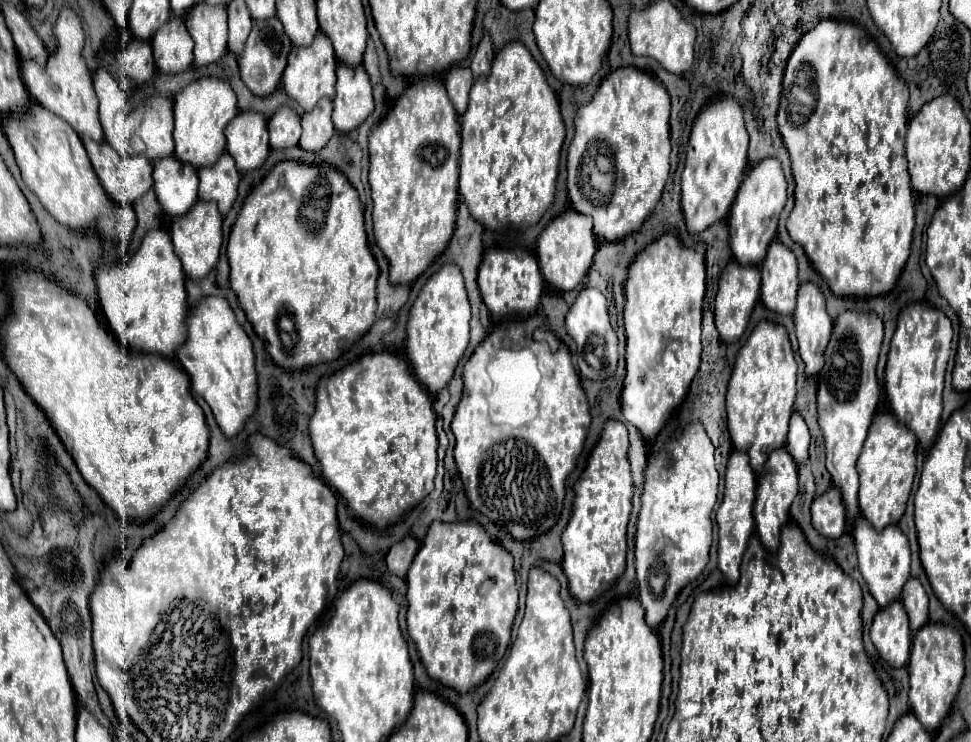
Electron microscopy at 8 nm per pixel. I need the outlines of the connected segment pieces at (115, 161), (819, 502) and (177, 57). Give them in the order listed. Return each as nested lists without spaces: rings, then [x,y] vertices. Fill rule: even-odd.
[[[84,138],[84,148],[88,152],[88,158],[102,182],[102,186],[106,188],[106,192],[118,200],[118,202],[126,202],[126,204],[134,204],[138,198],[142,198],[152,186],[154,186],[154,178],[152,178],[152,162],[148,158],[140,158],[140,156],[132,156],[132,158],[124,158],[120,154],[116,154],[116,150],[112,150],[112,146],[108,146],[108,142],[92,142],[88,138]]]
[[[836,486],[812,502],[812,524],[826,538],[840,538],[844,534],[846,510]]]
[[[170,18],[164,24],[164,30],[160,30],[160,34],[156,34],[150,44],[160,72],[178,74],[192,66],[194,42],[184,26],[184,20]]]

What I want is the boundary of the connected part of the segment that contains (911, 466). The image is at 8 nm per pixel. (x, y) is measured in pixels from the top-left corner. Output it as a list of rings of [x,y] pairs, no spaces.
[[[880,414],[874,418],[858,458],[860,514],[872,524],[872,528],[882,530],[888,524],[900,522],[916,474],[916,446],[918,442],[912,430],[902,422],[896,422],[892,414]]]

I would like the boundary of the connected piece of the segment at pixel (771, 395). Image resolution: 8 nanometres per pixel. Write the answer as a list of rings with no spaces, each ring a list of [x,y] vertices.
[[[760,322],[738,352],[726,394],[728,430],[732,444],[736,450],[748,454],[750,464],[758,476],[764,474],[768,454],[786,444],[788,420],[794,412],[796,368],[798,364],[794,360],[786,330],[772,322]]]

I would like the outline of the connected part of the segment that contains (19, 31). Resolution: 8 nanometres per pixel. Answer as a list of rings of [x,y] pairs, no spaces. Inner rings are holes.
[[[2,4],[2,14],[6,18],[8,30],[12,32],[20,58],[30,58],[30,60],[38,62],[40,66],[44,66],[48,60],[48,52],[46,52],[42,40],[38,38],[38,34],[28,24],[28,20],[12,4]]]

